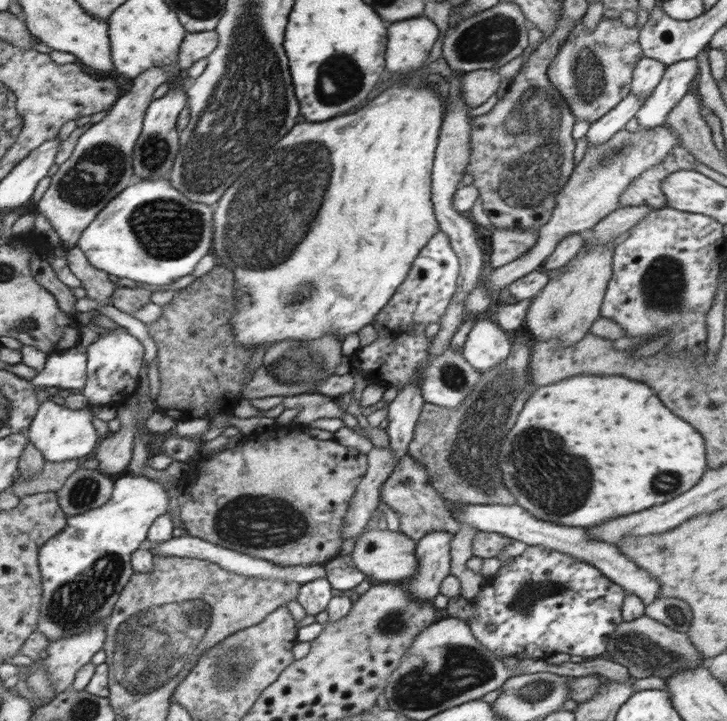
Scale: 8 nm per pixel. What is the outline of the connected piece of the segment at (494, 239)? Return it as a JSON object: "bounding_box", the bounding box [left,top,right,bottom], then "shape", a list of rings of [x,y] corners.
{"bounding_box":[489,229,538,268],"shape":[[[494,229],[491,234],[489,266],[499,268],[526,254],[538,240],[537,231]]]}

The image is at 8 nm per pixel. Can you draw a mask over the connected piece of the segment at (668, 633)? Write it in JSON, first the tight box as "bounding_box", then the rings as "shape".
{"bounding_box":[603,614,705,679],"shape":[[[646,614],[633,620],[622,620],[615,625],[605,651],[607,656],[603,656],[603,658],[625,666],[633,678],[655,675],[665,679],[677,671],[697,667],[705,661],[701,652],[690,644],[686,633],[675,632],[671,627],[649,618]]]}

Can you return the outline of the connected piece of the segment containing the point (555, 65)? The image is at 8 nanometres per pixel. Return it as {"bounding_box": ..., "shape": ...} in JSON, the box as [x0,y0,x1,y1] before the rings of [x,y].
{"bounding_box":[549,17,643,122],"shape":[[[602,17],[592,32],[586,32],[582,19],[574,22],[574,27],[559,47],[559,55],[555,56],[554,62],[550,64],[549,80],[563,94],[563,97],[568,99],[566,102],[576,120],[596,122],[629,95],[634,67],[643,57],[641,45],[638,43],[639,30],[632,18],[627,22],[624,19],[611,20],[611,18]]]}

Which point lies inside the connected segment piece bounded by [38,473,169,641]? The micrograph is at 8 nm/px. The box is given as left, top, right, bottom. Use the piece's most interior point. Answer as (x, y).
(85, 568)

